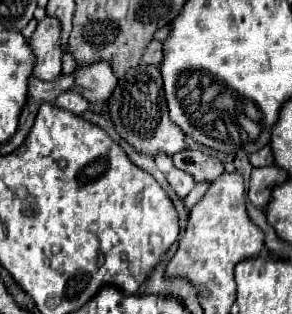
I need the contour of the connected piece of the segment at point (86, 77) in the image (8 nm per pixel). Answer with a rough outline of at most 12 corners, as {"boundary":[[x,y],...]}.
{"boundary":[[112,66],[76,68],[72,90],[92,104],[108,102],[118,84]]}

